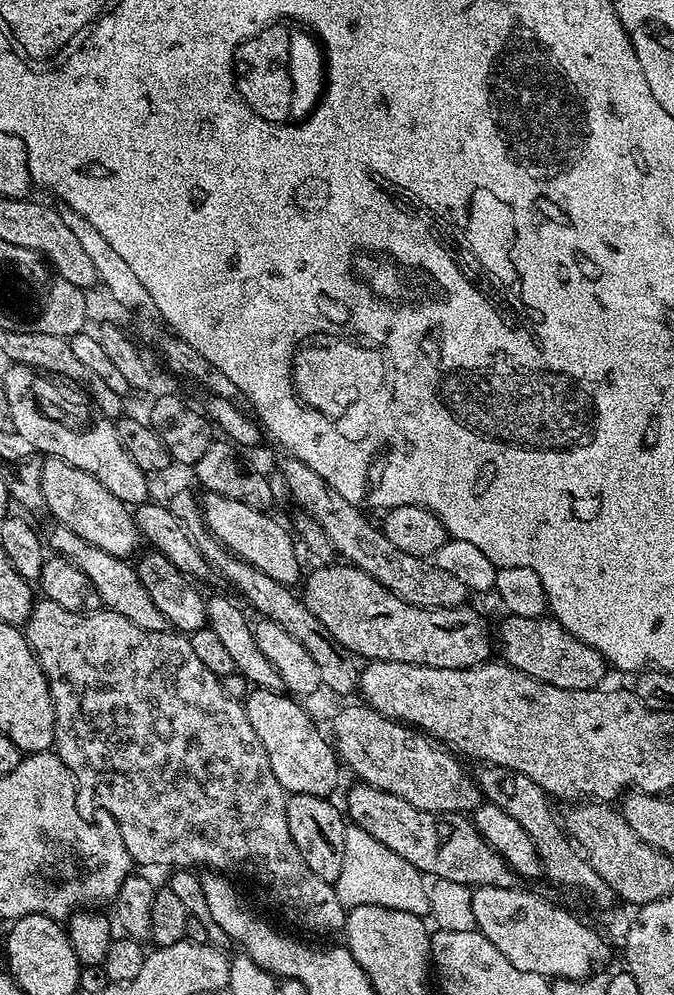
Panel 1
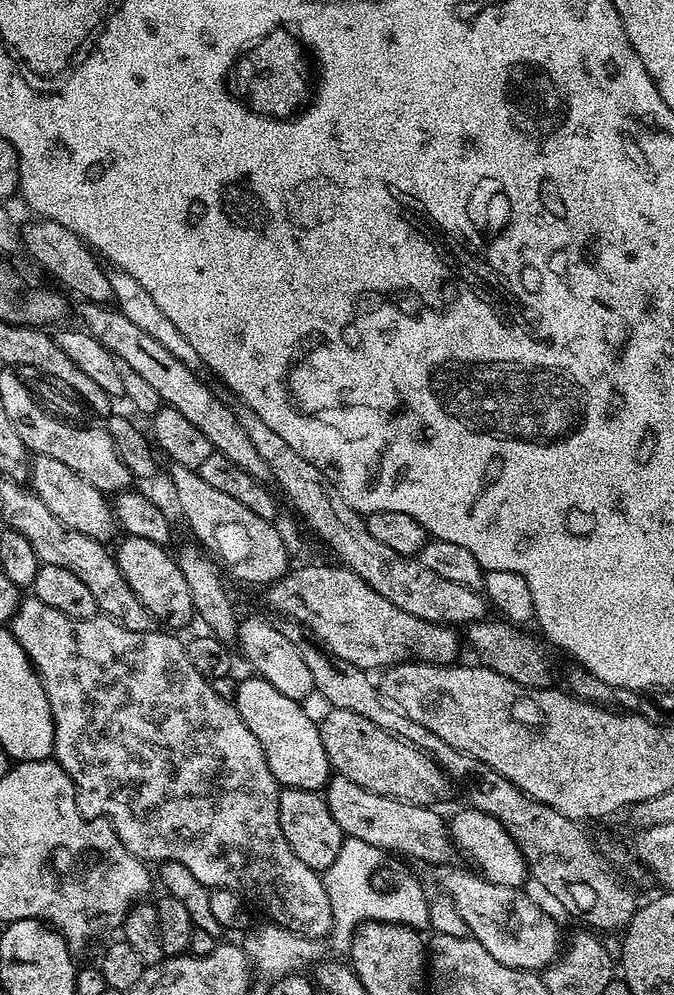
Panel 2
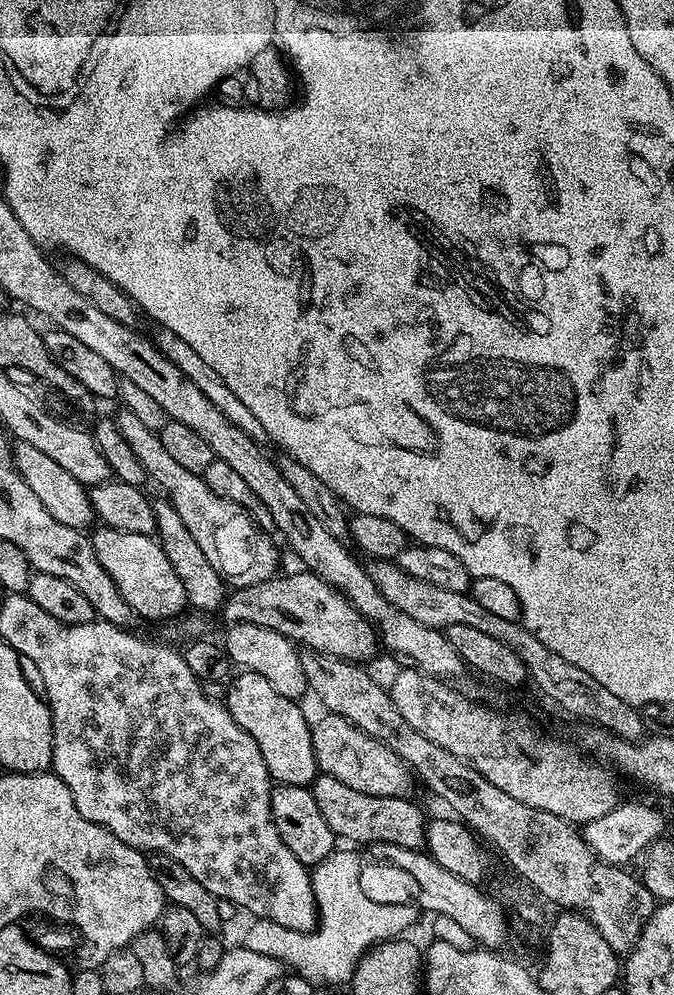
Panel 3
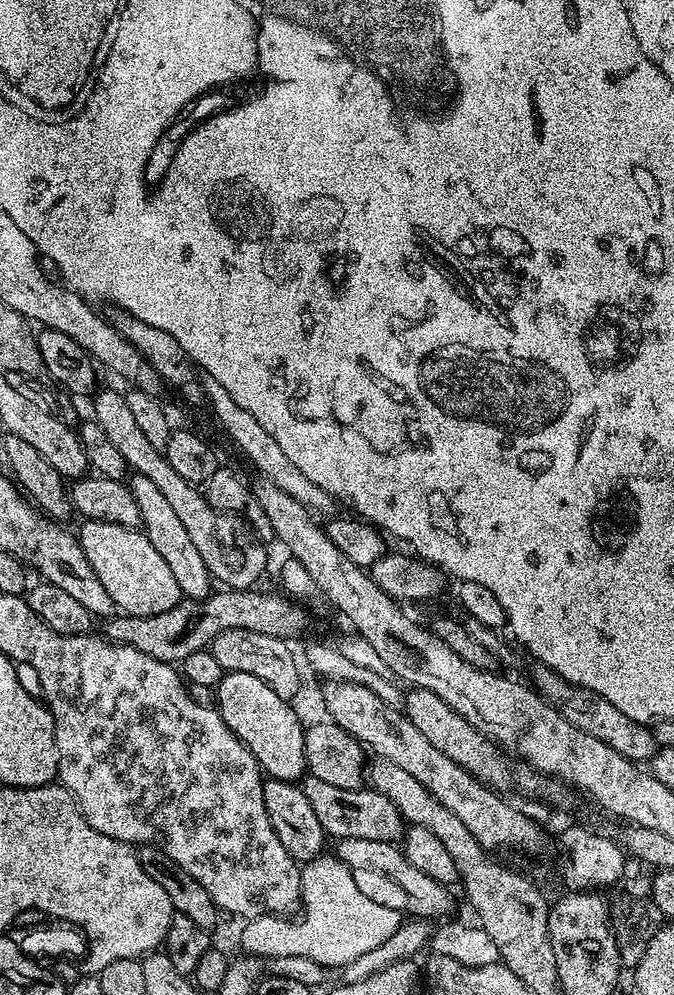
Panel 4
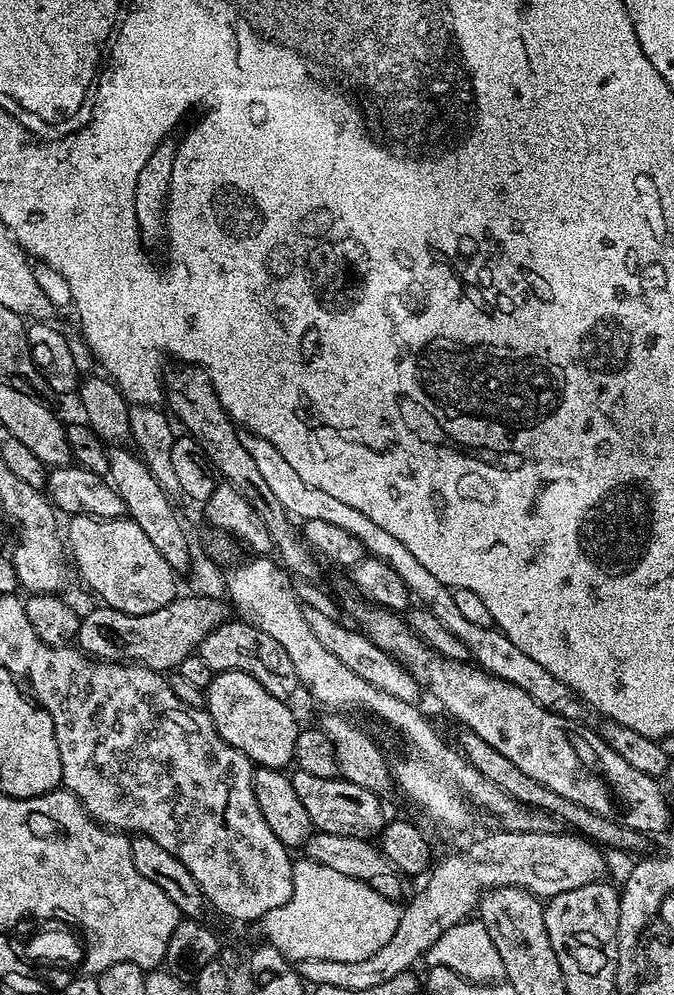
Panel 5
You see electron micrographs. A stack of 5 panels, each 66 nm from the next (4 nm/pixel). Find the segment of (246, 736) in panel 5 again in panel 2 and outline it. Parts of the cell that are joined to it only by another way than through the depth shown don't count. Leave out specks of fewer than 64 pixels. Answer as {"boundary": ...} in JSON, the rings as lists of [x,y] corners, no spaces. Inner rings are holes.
{"boundary":[[[252,674],[249,677],[237,686],[234,703],[250,734],[258,738],[266,754],[270,774],[274,774],[276,783],[285,788],[320,792],[330,779],[330,765],[322,746],[319,723],[306,716],[301,701],[286,698],[286,694],[274,690],[274,686],[260,676]]]}

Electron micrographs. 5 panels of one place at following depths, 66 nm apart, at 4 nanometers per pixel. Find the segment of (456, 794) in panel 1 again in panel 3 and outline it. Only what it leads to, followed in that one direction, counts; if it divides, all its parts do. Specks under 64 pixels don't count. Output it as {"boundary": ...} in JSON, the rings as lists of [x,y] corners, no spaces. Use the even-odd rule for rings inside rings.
{"boundary":[[[329,714],[322,722],[311,725],[312,749],[316,759],[316,767],[323,775],[338,778],[350,790],[358,790],[362,794],[375,796],[411,797],[414,777],[411,768],[390,746],[370,738],[358,726],[346,722],[346,718]]]}

